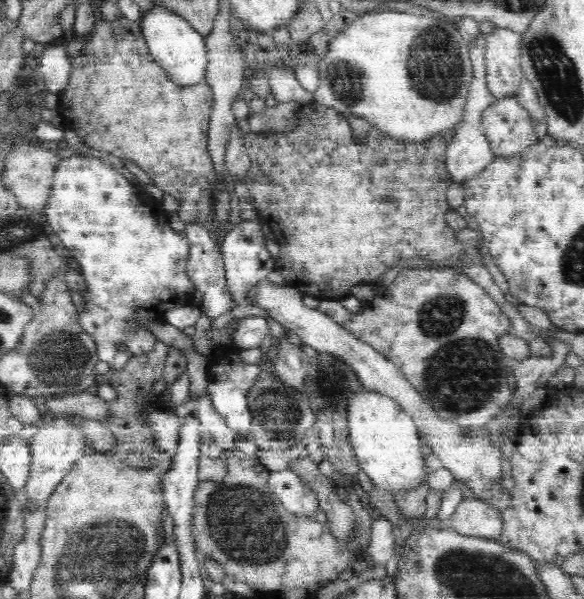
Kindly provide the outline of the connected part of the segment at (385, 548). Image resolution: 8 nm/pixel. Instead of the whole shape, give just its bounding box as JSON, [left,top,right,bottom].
[368,515,395,564]

